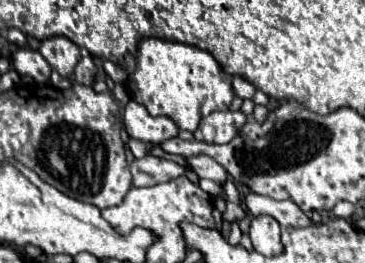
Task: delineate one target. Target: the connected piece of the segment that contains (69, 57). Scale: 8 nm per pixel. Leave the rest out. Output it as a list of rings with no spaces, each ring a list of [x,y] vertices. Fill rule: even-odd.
[[[63,35],[49,37],[49,39],[41,41],[39,53],[45,57],[45,61],[55,71],[59,71],[61,77],[71,77],[77,61],[81,57],[79,47],[73,41],[69,41],[67,37],[63,37]]]

